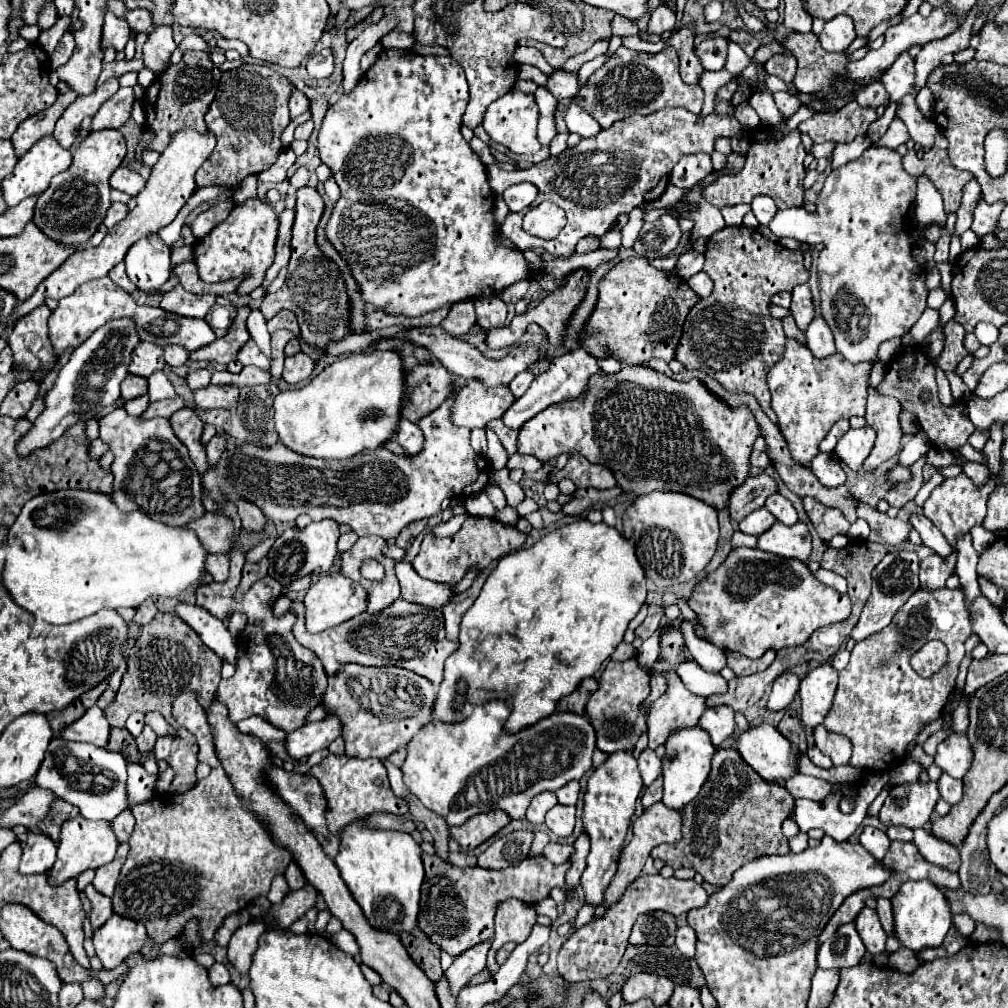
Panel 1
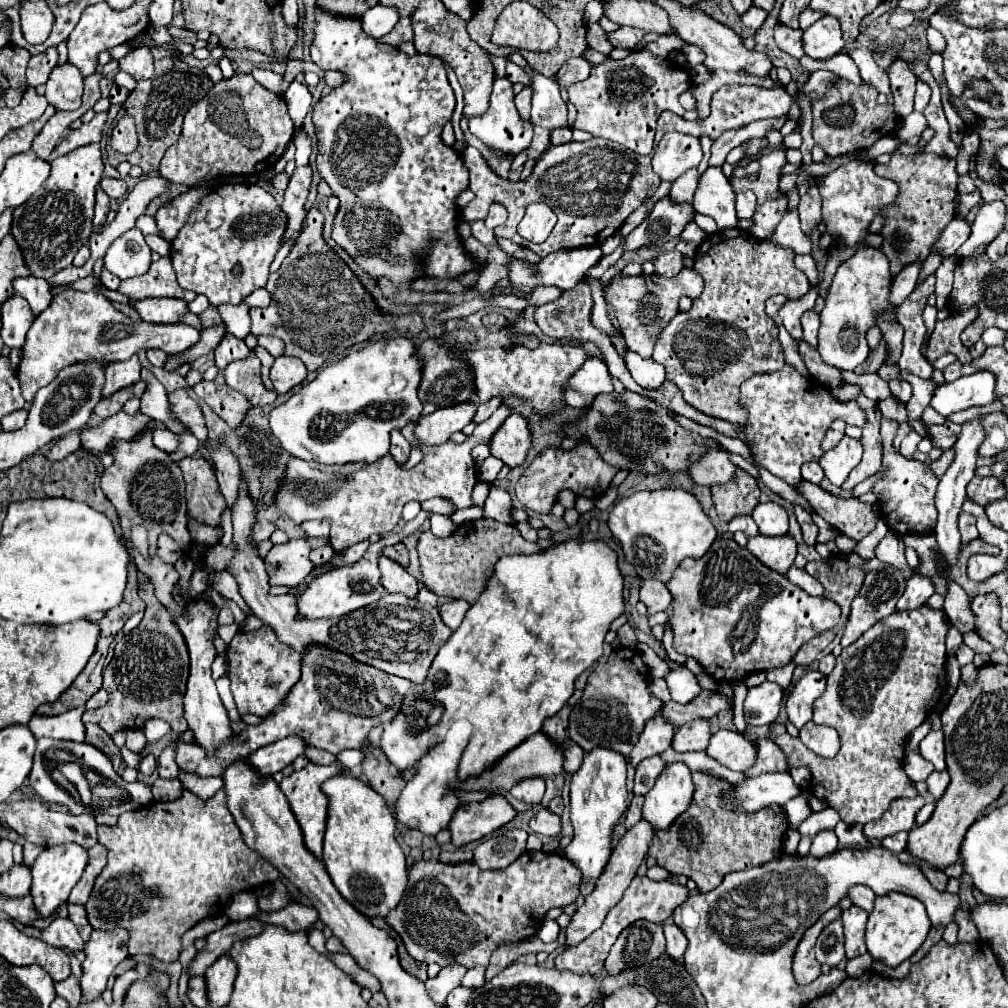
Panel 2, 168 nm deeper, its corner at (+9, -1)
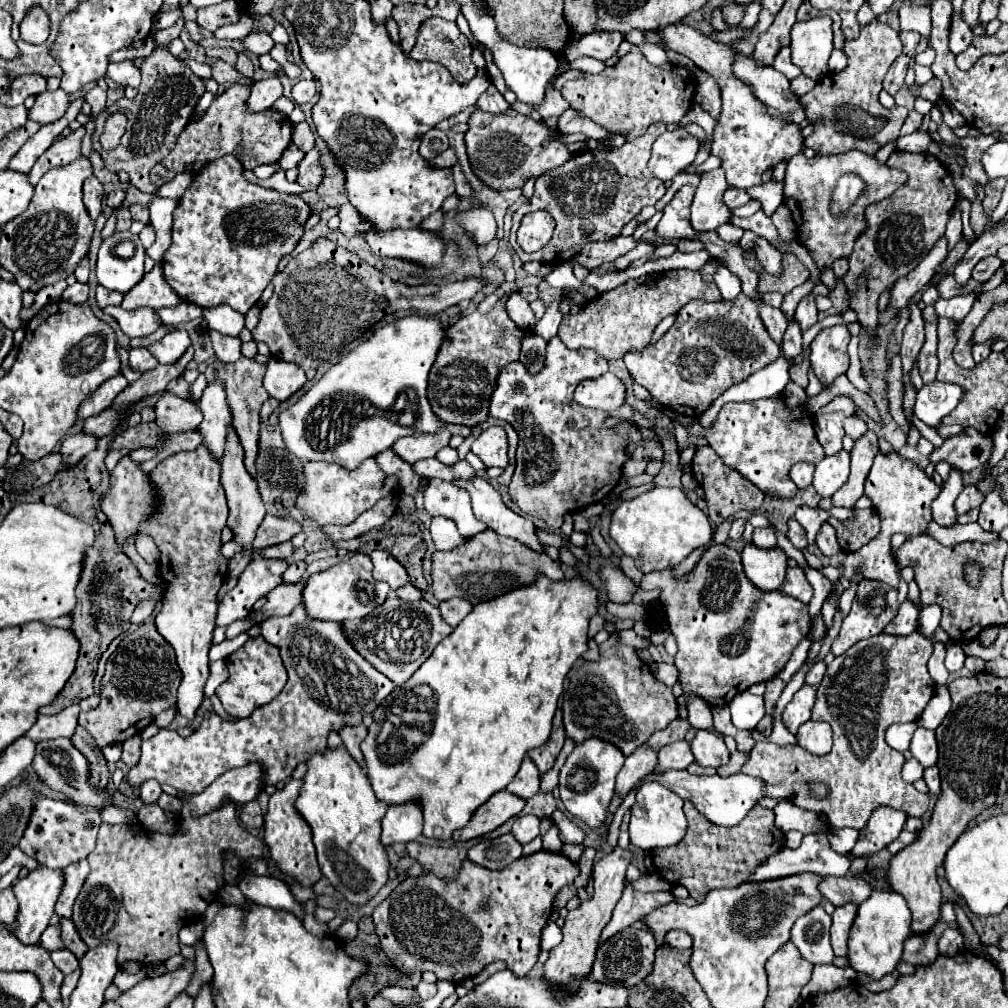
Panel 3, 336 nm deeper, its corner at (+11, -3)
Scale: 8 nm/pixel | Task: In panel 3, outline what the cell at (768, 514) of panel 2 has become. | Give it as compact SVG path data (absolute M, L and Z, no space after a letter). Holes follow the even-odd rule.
M754 529L752 543L760 549L774 549L776 547L776 535L772 529Z

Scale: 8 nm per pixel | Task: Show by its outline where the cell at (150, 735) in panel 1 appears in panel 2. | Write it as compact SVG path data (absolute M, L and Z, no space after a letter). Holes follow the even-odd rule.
M128 729L126 737L128 737L126 747L130 751L142 751L146 747L146 737L144 737L144 733L140 729Z

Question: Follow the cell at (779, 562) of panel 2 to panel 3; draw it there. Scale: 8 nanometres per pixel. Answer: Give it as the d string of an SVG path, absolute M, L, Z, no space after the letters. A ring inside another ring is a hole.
M748 543L742 551L742 567L754 587L760 591L778 591L786 575L786 555L780 547L758 549Z

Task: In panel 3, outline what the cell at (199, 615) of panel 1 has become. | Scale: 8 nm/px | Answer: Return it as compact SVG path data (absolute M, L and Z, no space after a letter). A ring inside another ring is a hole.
M122 457L116 469L110 473L110 489L102 499L102 511L114 527L118 543L124 543L124 537L128 535L136 535L138 523L142 523L152 513L152 507L156 503L156 499L152 499L152 491L154 489L148 481L148 475L138 469L138 463L134 463L130 457Z

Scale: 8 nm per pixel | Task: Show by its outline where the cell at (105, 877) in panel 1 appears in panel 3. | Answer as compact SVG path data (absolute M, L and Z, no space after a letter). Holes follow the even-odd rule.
M86 859L72 863L64 869L64 887L62 887L60 897L56 901L56 907L54 907L58 917L70 917L72 915L74 899L80 893L80 887L82 887L84 879L88 877L88 873L90 873L90 865Z

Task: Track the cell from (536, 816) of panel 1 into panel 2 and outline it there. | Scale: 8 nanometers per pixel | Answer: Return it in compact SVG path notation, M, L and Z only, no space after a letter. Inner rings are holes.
M534 777L534 779L526 779L520 781L518 785L512 787L510 791L518 801L528 803L528 805L540 805L542 797L544 797L544 779Z

